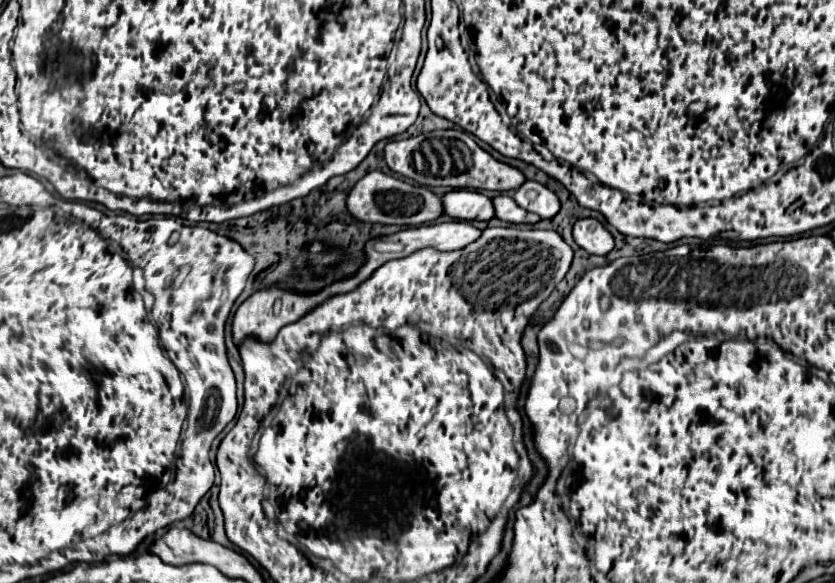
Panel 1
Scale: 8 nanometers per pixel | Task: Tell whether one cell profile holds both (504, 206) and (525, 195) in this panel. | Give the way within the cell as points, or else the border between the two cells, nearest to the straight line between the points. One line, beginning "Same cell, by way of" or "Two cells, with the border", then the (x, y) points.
Two cells, with the border (513, 198), (517, 202), (517, 205), (525, 209), (525, 211), (536, 213), (540, 217), (541, 222)

